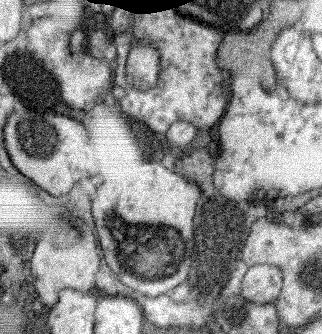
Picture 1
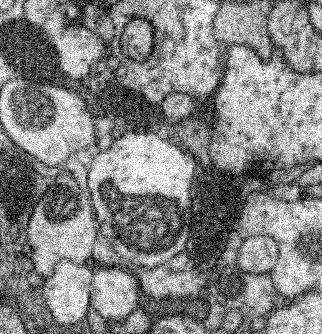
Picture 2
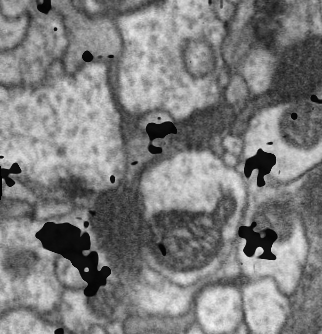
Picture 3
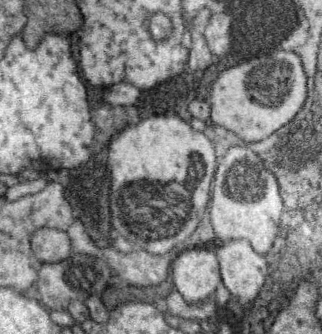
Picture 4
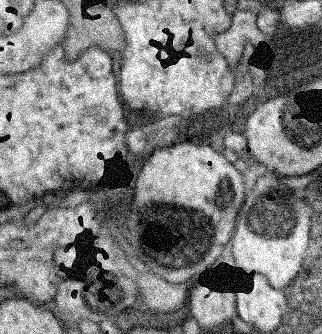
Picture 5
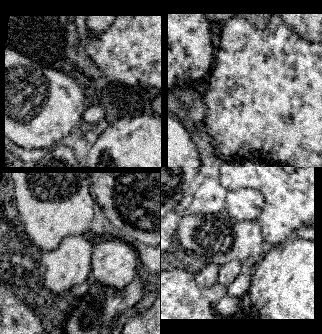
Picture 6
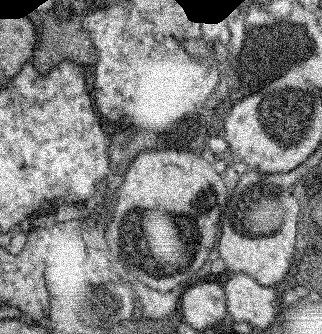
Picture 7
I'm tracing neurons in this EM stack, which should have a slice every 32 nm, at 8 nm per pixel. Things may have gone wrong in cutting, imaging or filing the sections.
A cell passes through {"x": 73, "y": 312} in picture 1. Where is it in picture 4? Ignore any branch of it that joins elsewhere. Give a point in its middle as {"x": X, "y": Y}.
{"x": 244, "y": 271}

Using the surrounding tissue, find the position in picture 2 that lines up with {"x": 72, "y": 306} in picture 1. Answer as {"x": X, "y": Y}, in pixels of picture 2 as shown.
{"x": 67, "y": 277}

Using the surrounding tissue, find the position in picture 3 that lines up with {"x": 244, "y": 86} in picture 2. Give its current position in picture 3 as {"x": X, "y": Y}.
{"x": 91, "y": 103}

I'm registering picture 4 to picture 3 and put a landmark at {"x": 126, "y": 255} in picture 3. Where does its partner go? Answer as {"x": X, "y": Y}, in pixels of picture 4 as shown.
{"x": 100, "y": 228}

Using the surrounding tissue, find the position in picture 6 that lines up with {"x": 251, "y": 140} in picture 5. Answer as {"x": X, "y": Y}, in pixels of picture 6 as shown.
{"x": 78, "y": 113}

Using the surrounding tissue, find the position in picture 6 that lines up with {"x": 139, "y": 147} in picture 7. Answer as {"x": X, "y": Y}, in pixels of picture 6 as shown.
{"x": 173, "y": 108}

